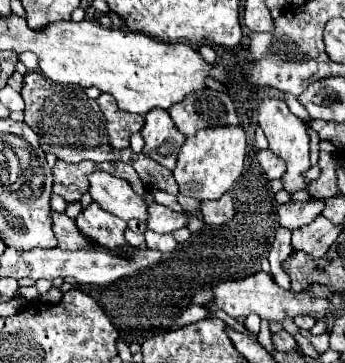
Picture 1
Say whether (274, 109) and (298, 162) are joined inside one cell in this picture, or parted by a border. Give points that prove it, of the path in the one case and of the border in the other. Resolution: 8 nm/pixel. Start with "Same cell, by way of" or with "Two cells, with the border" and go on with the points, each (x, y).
Same cell, by way of (271, 123)

